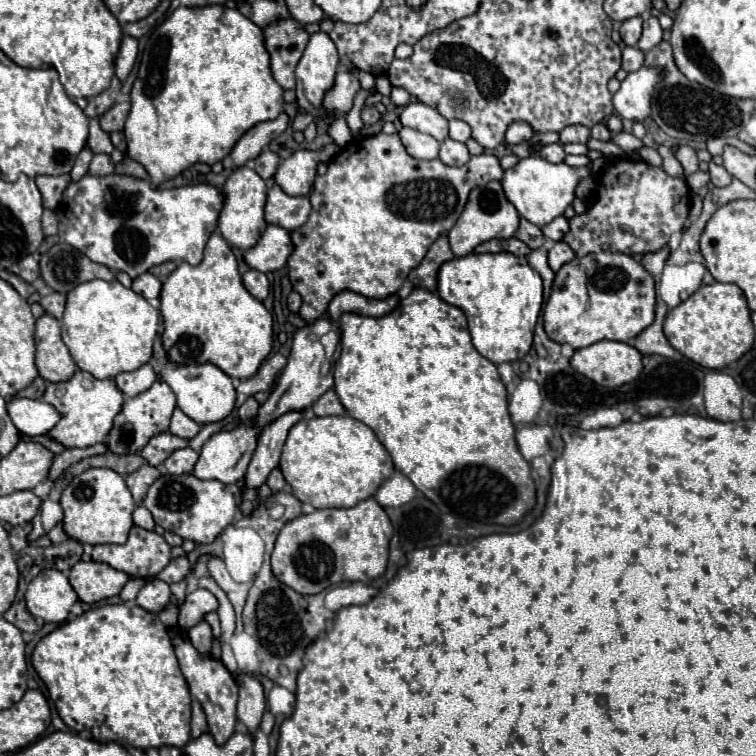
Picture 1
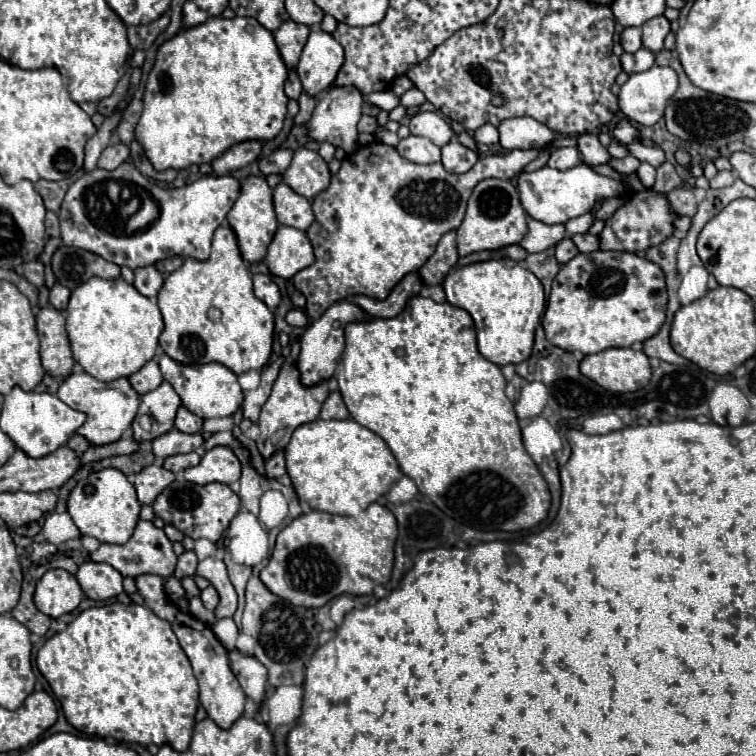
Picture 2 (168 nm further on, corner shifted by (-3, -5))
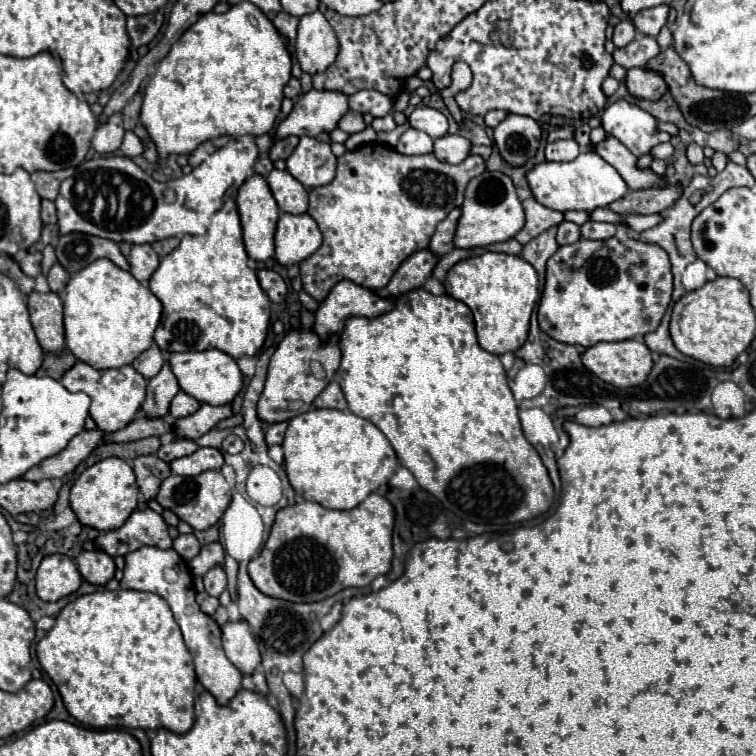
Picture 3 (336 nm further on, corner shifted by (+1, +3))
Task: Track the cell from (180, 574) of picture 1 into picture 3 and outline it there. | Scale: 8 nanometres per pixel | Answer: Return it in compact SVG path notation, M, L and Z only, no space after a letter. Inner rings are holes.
M179 535L173 541L173 549L181 555L183 561L189 563L199 553L199 541L195 539L195 535Z

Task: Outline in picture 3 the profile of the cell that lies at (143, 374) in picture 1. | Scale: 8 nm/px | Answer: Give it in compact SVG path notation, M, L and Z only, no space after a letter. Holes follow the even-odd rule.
M153 345L151 349L143 351L143 353L131 363L131 367L133 367L137 373L141 373L145 379L151 379L151 377L155 377L155 375L161 371L163 363L165 363L165 355L159 351L157 345Z

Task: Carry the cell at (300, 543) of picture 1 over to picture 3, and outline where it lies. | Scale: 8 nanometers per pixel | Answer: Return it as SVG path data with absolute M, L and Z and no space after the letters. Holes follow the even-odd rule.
M371 493L363 503L359 503L355 509L349 511L325 509L323 505L313 501L289 505L277 513L271 535L263 551L249 563L249 575L255 587L259 587L259 591L263 591L265 595L293 603L321 601L347 587L365 587L377 575L385 575L391 569L393 521L395 517L391 503L377 493Z

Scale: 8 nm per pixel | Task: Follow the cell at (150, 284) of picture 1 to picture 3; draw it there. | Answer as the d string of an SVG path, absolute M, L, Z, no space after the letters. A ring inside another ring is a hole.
M133 245L131 247L129 271L137 281L141 281L141 283L149 281L149 277L155 273L157 267L159 267L159 257L151 249L151 245Z

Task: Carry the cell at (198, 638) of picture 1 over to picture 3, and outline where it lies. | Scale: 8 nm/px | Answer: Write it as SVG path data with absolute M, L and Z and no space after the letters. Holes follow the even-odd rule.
M209 543L209 545L201 547L201 551L199 551L199 555L195 559L191 559L189 569L195 575L205 575L209 569L221 567L223 557L225 557L225 553L223 553L221 543Z

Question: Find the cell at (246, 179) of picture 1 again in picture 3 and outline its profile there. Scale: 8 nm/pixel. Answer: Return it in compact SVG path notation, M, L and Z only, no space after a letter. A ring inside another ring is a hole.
M251 175L239 189L237 193L237 209L239 209L239 217L241 217L241 229L243 229L243 241L245 241L245 249L247 255L255 261L267 261L269 257L273 257L273 235L275 235L275 227L277 227L277 219L279 219L279 207L277 201L267 185L267 181L261 175Z

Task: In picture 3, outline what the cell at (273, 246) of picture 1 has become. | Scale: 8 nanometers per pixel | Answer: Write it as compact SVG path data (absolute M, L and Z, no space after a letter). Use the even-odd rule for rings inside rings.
M307 213L279 215L275 231L275 259L283 267L291 267L305 261L319 249L321 241L321 231Z

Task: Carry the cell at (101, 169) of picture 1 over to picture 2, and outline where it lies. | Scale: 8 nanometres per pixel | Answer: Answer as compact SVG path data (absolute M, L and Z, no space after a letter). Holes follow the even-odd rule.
M115 141L111 145L107 145L99 157L99 167L101 169L107 169L107 171L113 171L117 169L125 159L129 157L129 147L121 141Z

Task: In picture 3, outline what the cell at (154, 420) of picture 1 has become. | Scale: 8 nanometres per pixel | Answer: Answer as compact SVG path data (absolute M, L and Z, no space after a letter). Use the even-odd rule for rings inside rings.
M169 363L163 365L163 369L147 383L147 397L141 405L141 411L149 419L159 419L169 413L171 399L179 393L179 383L175 375L171 373Z

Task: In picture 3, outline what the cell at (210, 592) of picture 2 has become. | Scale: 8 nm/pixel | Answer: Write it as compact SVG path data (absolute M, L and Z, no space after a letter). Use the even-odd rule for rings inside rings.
M213 567L211 571L207 571L203 575L203 583L205 583L205 591L211 595L211 597L219 597L225 587L227 587L227 577L225 577L225 571L221 567Z

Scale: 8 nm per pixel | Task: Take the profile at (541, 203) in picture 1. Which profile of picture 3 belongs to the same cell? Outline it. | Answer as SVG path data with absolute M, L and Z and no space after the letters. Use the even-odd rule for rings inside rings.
M591 151L581 153L577 159L569 163L543 161L535 165L531 171L527 171L527 183L537 203L561 213L571 209L593 211L597 207L607 207L609 203L621 199L629 191L621 175L607 161L603 161L597 153Z

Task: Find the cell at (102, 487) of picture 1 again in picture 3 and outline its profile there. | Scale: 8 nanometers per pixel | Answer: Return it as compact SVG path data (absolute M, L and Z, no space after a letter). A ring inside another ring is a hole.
M103 459L91 467L87 467L77 481L71 487L71 509L77 515L77 519L87 525L93 527L97 531L113 531L119 529L127 517L137 509L137 501L139 501L139 489L135 483L135 475L133 469L127 465L127 461L123 459Z

